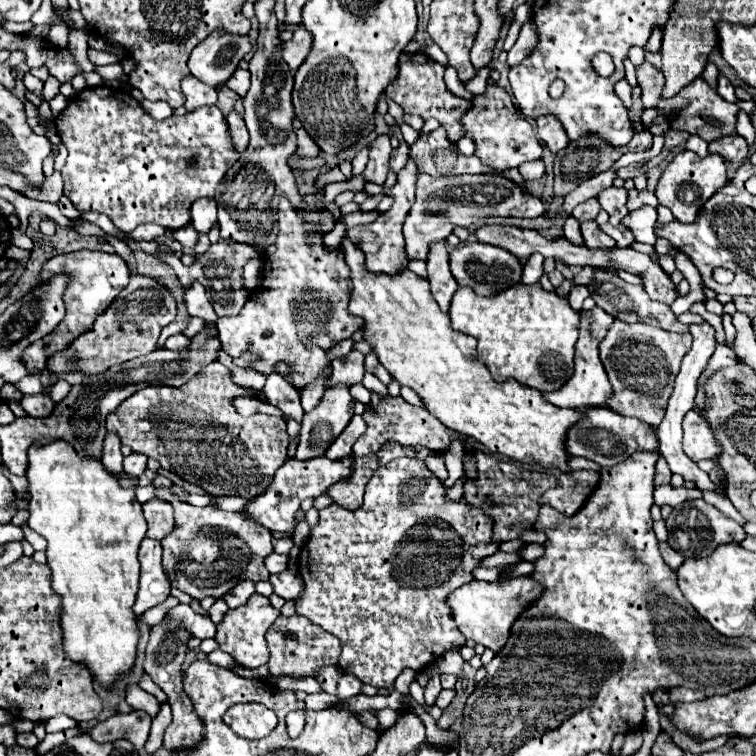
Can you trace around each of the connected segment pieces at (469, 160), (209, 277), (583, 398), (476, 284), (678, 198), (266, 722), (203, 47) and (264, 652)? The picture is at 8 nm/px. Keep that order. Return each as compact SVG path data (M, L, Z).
M436 128L432 132L420 132L418 140L410 148L410 158L418 164L420 172L426 172L434 178L458 176L458 174L502 174L504 178L512 180L522 190L526 190L524 178L520 176L518 168L510 168L506 172L496 172L490 166L486 166L484 162L480 162L474 154L472 156L460 154L456 144L452 144L446 138L444 128Z
M135 240L135 242L143 252L162 260L174 268L175 274L182 286L190 288L194 282L200 282L206 288L206 294L208 294L208 298L210 298L210 302L214 306L216 316L220 316L220 318L222 316L238 316L242 306L244 306L244 302L250 298L246 294L246 290L244 290L244 284L242 284L242 266L250 260L250 256L262 254L256 246L236 244L236 242L218 242L218 244L212 244L210 250L204 256L198 256L192 266L186 268L173 253L160 253L159 245L155 241Z
M594 306L588 312L582 312L582 316L580 316L580 338L578 338L578 344L576 344L576 358L574 358L574 364L576 364L574 366L574 374L572 374L572 378L558 392L544 394L546 400L550 400L558 408L576 408L576 410L606 406L606 400L612 396L612 386L608 382L604 366L600 362L598 344L608 334L612 322L614 322L614 316L606 314L598 306Z
M472 242L472 244L458 246L450 252L450 272L456 278L458 286L468 286L478 296L494 296L494 294L518 284L520 274L522 274L522 266L516 256L512 256L510 252L506 252L502 248Z
M684 150L680 152L670 164L668 168L664 170L658 186L656 186L656 198L662 206L670 208L674 218L682 224L690 224L696 220L700 208L720 190L724 188L728 182L728 176L726 176L726 166L724 166L724 160L722 156L714 156L714 154L708 154L706 158L700 158L698 154L690 152L690 150Z
M236 704L224 714L224 722L242 738L258 740L276 728L276 716L262 704Z
M214 30L202 44L198 44L188 60L190 72L202 82L218 88L238 68L238 62L252 50L248 34L230 34Z
M252 594L244 606L240 606L236 610L228 610L222 624L218 624L216 642L220 644L220 650L234 656L240 666L244 666L244 668L264 666L268 662L268 656L270 656L264 636L278 616L280 616L280 610L272 608L268 598L264 598L260 594Z

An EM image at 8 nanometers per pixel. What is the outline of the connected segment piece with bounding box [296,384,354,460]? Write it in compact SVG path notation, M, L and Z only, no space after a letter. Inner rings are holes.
M350 384L328 386L318 406L304 414L300 444L296 458L308 460L322 456L326 448L340 436L354 416L354 398L350 396Z

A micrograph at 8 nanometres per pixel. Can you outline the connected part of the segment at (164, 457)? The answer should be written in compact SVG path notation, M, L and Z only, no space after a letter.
M220 362L208 364L202 372L198 372L188 384L182 388L166 388L166 386L150 386L142 392L136 392L128 400L124 400L114 412L106 418L108 432L118 434L120 442L130 446L132 452L144 454L160 462L160 466L168 472L178 474L180 478L200 486L210 496L240 496L254 498L266 492L270 486L274 472L286 462L288 448L288 432L284 418L266 416L264 418L244 418L240 416L232 400L240 394L248 394L248 390L236 386L230 380L230 372Z

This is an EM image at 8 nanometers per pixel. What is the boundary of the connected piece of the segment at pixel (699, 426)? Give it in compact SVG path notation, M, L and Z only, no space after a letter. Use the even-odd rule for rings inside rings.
M694 410L684 416L684 452L692 462L716 460L722 454L708 420Z

